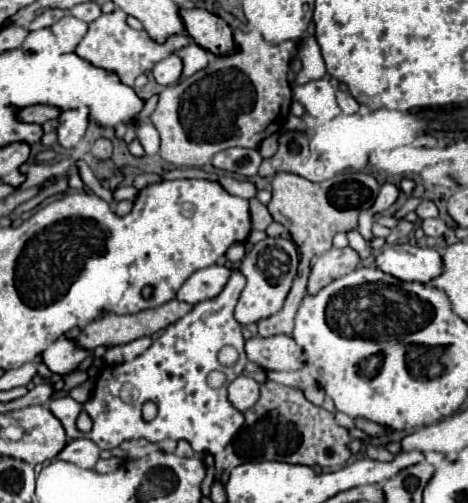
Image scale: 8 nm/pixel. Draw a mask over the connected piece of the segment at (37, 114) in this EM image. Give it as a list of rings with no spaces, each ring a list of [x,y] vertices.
[[[36,104],[36,106],[28,106],[22,108],[18,112],[18,118],[24,122],[36,122],[36,124],[44,124],[46,120],[54,120],[60,116],[60,108],[56,106],[48,106],[48,104]]]

